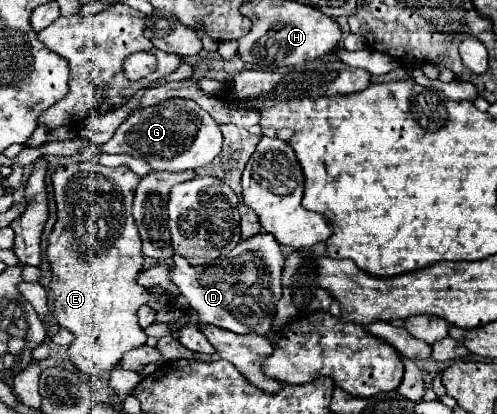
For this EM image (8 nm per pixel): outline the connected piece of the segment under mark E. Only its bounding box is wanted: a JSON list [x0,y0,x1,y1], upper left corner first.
[47,160,149,378]

